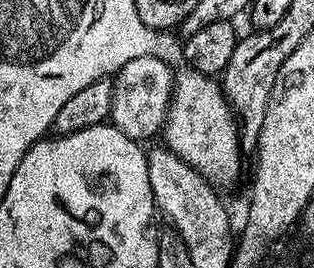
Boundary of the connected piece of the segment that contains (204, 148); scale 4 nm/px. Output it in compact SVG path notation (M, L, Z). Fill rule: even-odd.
M187 66L180 68L175 71L174 91L163 126L163 143L174 155L196 168L211 185L221 186L232 181L240 172L242 146L236 116L221 85L211 75L198 73Z

